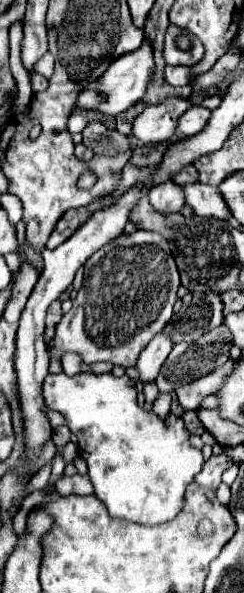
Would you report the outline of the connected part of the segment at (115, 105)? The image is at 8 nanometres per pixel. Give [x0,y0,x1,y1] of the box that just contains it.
[76,43,152,115]

